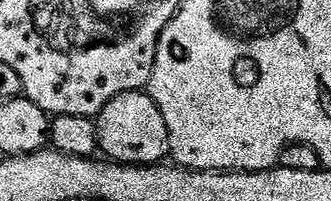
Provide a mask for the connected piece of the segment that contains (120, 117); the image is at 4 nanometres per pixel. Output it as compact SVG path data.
M132 90L115 96L115 100L107 103L103 108L103 112L97 115L95 121L97 123L97 145L100 153L106 159L127 166L152 166L166 161L169 154L167 124L163 120L163 112L159 112L155 100L145 90Z

